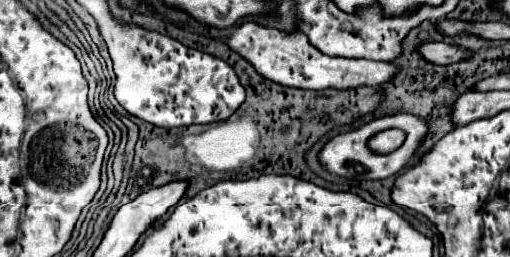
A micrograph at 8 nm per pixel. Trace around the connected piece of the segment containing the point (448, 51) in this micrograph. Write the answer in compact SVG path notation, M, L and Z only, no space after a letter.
M422 43L418 51L420 57L438 65L452 65L452 61L460 61L460 57L468 57L464 49L454 49L454 45L446 45L446 43Z

